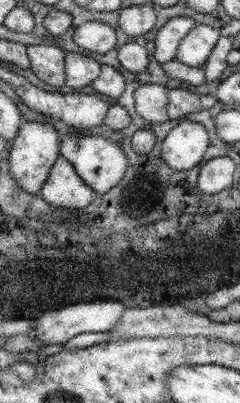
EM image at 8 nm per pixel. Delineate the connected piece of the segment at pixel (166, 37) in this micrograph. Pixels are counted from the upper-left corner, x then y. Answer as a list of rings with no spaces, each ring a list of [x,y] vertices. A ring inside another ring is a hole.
[[[175,17],[158,32],[154,43],[155,53],[152,58],[160,65],[175,61],[180,42],[190,33],[197,23],[188,17]]]

